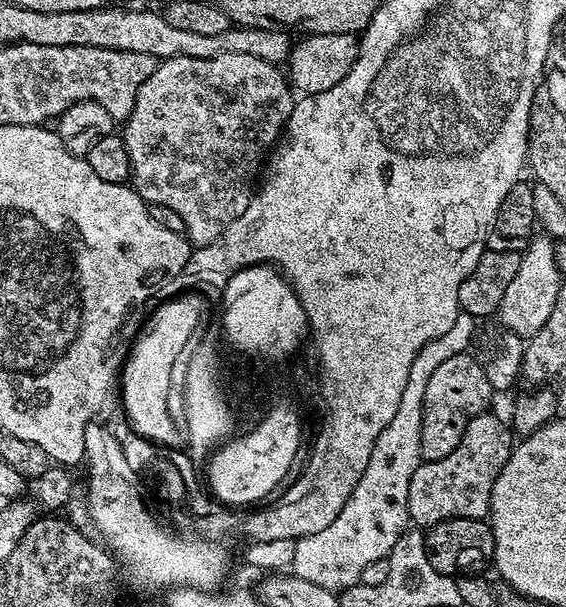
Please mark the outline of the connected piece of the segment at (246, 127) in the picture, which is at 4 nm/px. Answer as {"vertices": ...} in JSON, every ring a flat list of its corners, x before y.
{"vertices":[[216,54,210,58,175,56,174,58,158,61,155,72,151,72,151,76,147,76,147,80,143,80,143,84,135,96,135,108,131,108,129,117,124,119,123,122,123,126,125,126,123,137,127,148,127,156,129,157,129,177,133,189,137,191,137,195,146,204,166,205,172,211,179,212,185,225,184,233,194,247,206,246,218,241,221,233,236,218,243,216,243,212,249,207,249,202,255,193,255,183,258,181,257,169,261,166,261,153,269,145,272,147,282,137,285,124,293,111,294,101,294,91,289,85,288,77,283,73,282,67,276,62,259,60,259,56,247,56,246,54]]}

